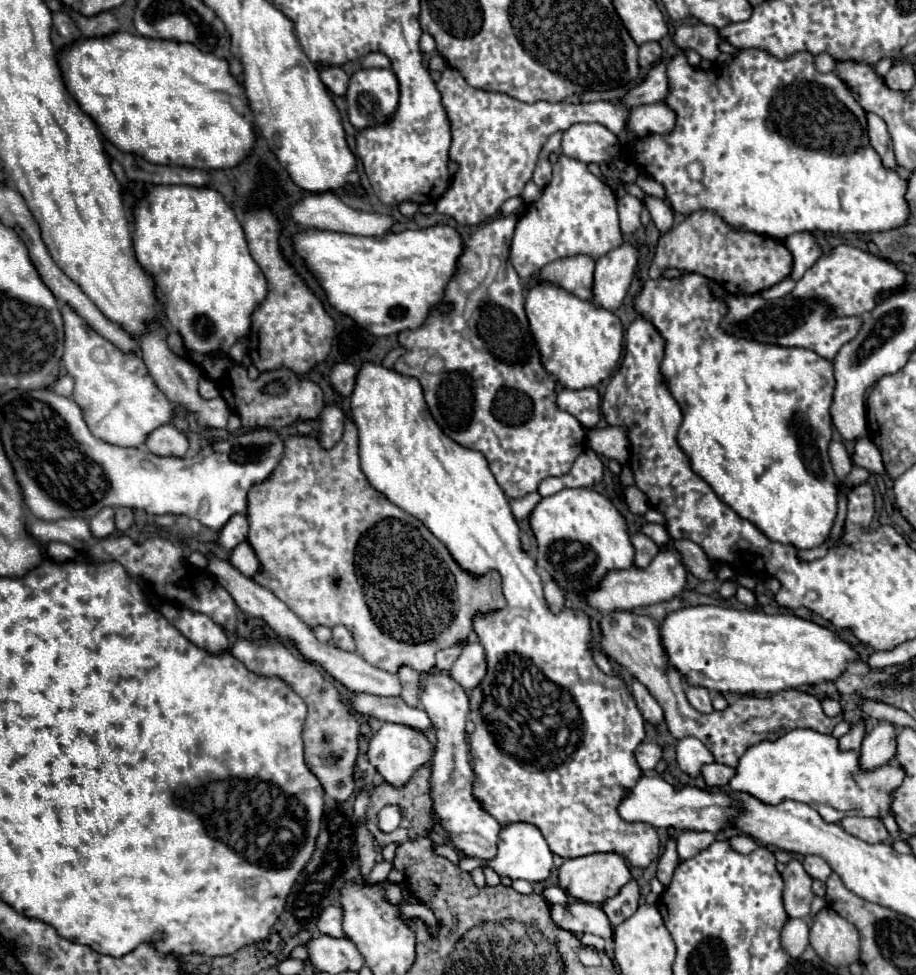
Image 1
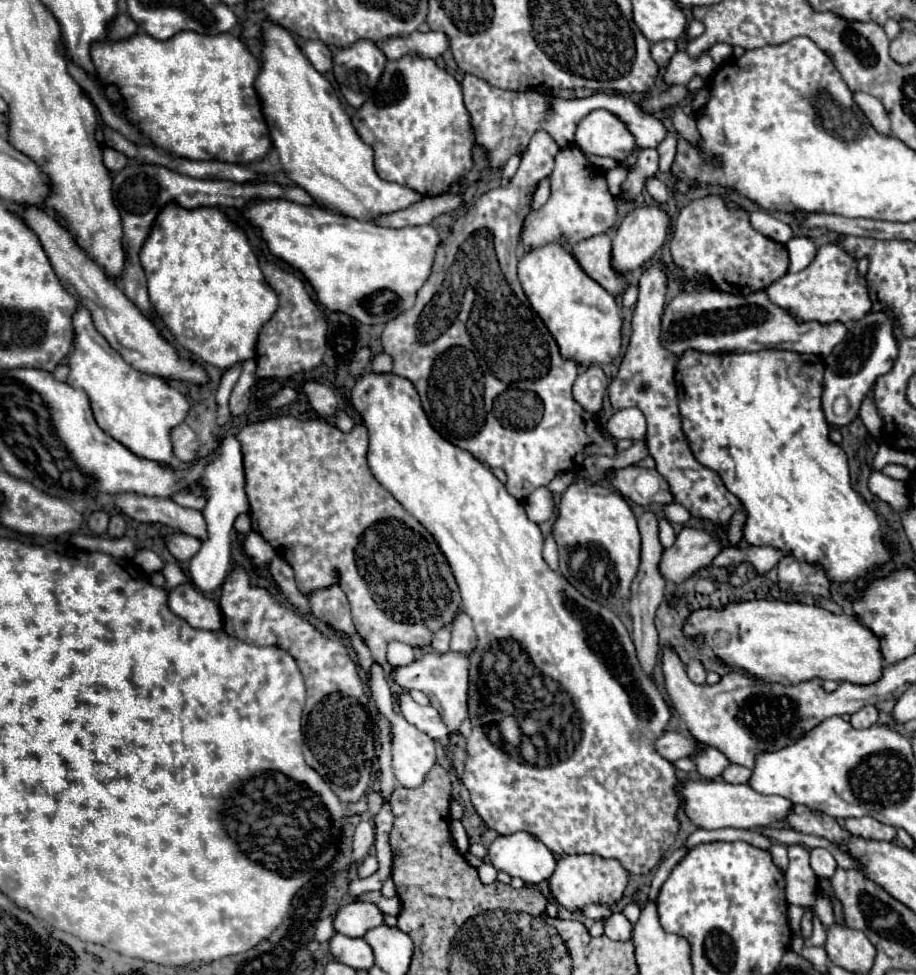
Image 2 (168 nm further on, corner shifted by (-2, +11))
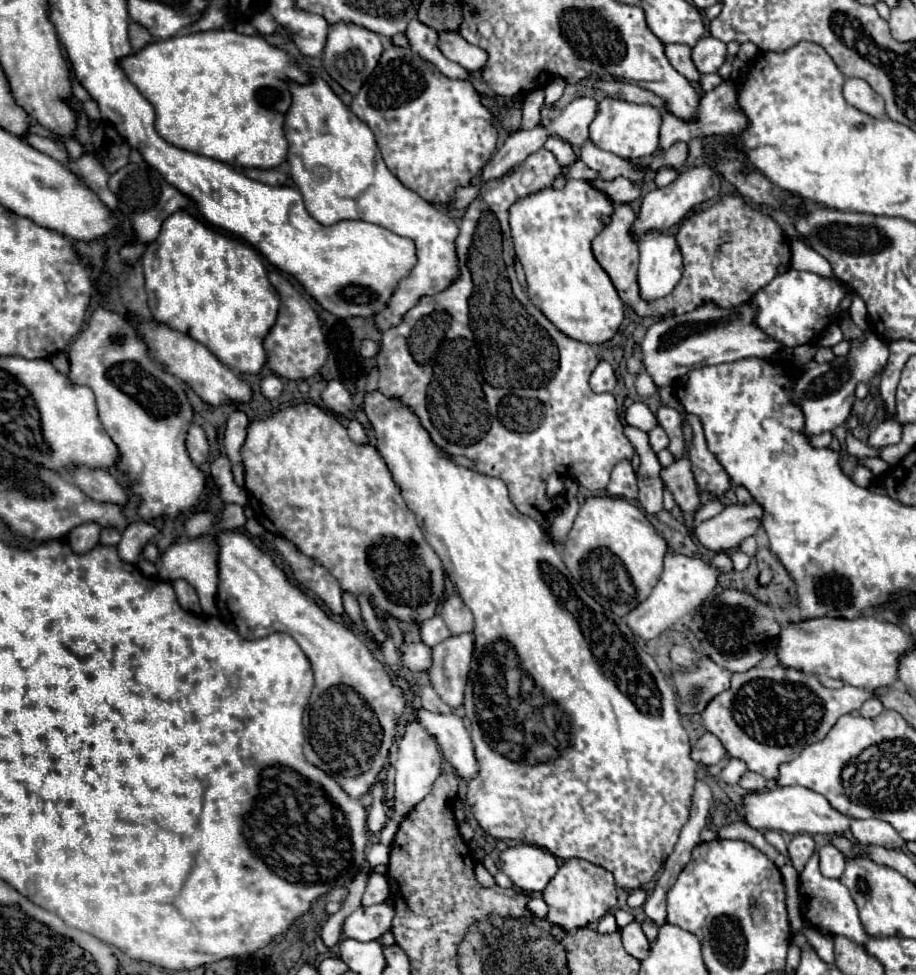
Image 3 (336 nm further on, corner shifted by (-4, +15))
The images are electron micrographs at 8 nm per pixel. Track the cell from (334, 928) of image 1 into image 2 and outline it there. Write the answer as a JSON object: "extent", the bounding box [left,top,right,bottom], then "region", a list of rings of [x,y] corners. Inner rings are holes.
{"extent":[334,901,384,937],"region":[[[350,901],[334,913],[334,929],[348,937],[362,937],[368,929],[380,925],[382,921],[384,915],[378,905],[368,901]]]}

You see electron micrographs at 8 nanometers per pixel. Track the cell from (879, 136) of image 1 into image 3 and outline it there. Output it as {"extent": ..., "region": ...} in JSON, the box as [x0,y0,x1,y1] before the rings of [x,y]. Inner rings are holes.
{"extent":[842,77,886,119],"region":[[[858,77],[846,79],[842,87],[842,95],[852,107],[860,109],[862,113],[868,113],[876,119],[882,119],[886,115],[882,97],[864,79],[858,79]]]}

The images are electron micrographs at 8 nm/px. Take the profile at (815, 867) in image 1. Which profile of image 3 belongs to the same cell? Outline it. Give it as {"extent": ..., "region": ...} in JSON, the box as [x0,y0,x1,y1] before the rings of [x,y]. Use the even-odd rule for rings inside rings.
{"extent":[818,845,844,879],"region":[[[832,845],[822,847],[818,853],[820,853],[822,875],[830,877],[830,879],[840,879],[840,875],[844,873],[844,855]]]}

